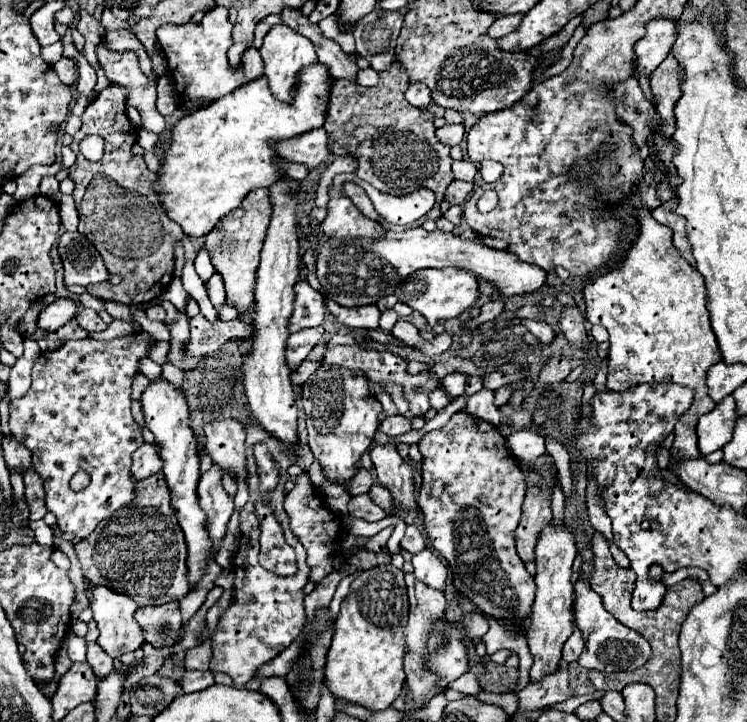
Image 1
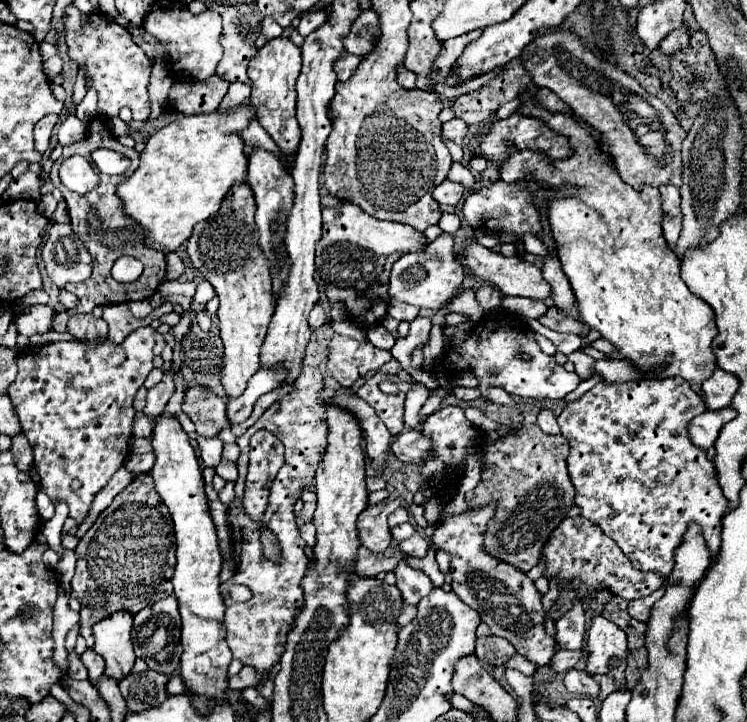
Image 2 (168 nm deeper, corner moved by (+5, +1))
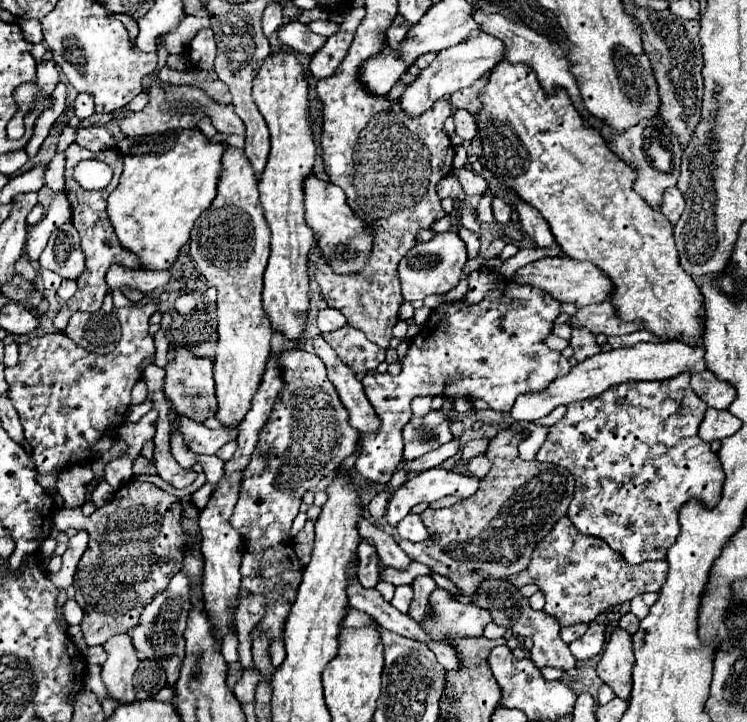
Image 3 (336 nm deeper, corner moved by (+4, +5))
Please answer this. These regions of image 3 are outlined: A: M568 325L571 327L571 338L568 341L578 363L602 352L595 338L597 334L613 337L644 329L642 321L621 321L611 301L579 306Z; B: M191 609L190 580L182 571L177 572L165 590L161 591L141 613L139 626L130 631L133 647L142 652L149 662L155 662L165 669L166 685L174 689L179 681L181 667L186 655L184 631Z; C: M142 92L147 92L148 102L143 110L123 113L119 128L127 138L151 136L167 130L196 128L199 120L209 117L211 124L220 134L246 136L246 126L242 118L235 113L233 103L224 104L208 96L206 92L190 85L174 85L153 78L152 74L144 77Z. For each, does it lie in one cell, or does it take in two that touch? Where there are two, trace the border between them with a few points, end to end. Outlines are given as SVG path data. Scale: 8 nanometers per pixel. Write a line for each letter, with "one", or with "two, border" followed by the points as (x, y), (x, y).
A: two, border (570, 325), (581, 326), (590, 330), (595, 335)
B: one
C: one

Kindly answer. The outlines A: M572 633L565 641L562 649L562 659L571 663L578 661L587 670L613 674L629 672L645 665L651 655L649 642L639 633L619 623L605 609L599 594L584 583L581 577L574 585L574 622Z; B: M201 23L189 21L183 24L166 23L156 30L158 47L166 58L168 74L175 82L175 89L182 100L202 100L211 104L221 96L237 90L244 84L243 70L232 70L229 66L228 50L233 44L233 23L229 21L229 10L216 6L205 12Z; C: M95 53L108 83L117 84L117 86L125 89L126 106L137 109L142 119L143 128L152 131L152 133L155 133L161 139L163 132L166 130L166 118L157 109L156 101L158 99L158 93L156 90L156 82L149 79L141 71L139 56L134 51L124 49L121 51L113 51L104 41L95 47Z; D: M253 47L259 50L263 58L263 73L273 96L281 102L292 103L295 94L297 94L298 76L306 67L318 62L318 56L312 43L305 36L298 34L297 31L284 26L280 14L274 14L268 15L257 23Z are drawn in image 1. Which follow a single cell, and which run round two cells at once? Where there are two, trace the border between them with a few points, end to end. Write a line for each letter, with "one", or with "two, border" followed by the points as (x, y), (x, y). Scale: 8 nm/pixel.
A: two, border (573, 622), (585, 641), (585, 646), (578, 660)
B: one
C: one
D: two, border (281, 23), (275, 25), (263, 37), (258, 49)

